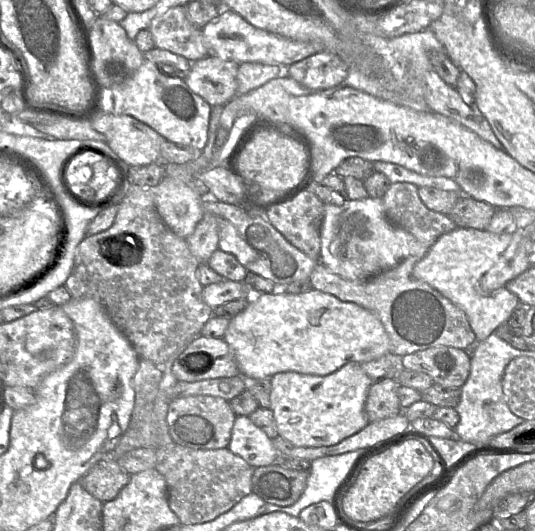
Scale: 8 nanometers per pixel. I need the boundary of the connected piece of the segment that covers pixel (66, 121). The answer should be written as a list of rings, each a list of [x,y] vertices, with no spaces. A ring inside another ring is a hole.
[[[25,100],[23,105],[25,110],[16,117],[48,135],[48,137],[59,140],[96,140],[106,142],[106,137],[96,131],[90,121],[78,121],[78,116],[38,110],[28,100]]]

